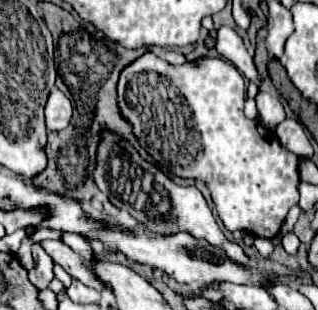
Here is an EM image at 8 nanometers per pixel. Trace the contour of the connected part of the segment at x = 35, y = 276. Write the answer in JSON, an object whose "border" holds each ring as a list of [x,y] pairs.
{"border":[[[36,244],[32,246],[32,256],[34,256],[34,268],[28,272],[28,280],[38,288],[38,290],[44,290],[50,280],[54,278],[54,272],[52,272],[52,258]]]}

